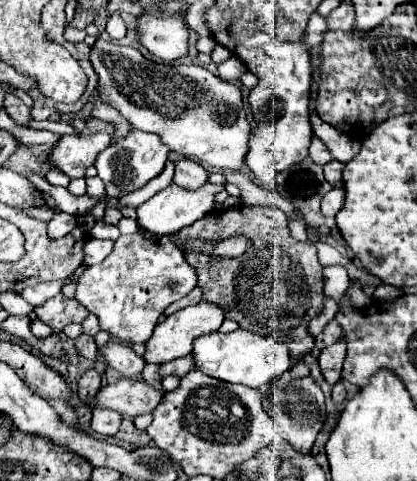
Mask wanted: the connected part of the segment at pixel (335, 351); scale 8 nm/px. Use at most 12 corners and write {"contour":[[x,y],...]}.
{"contour":[[342,337],[318,357],[330,385],[340,379],[346,339]]}

